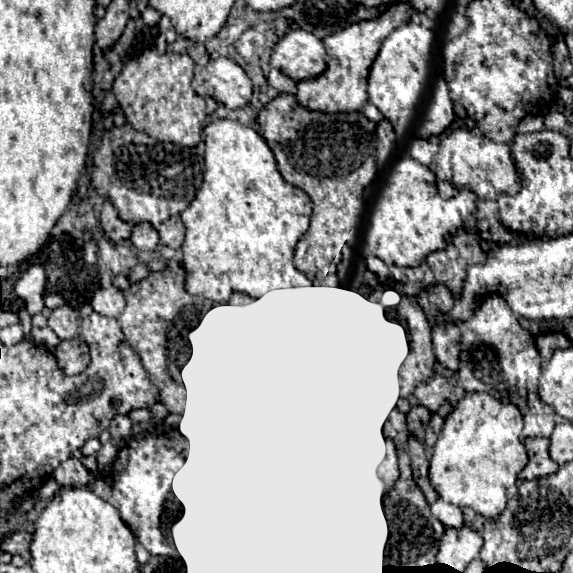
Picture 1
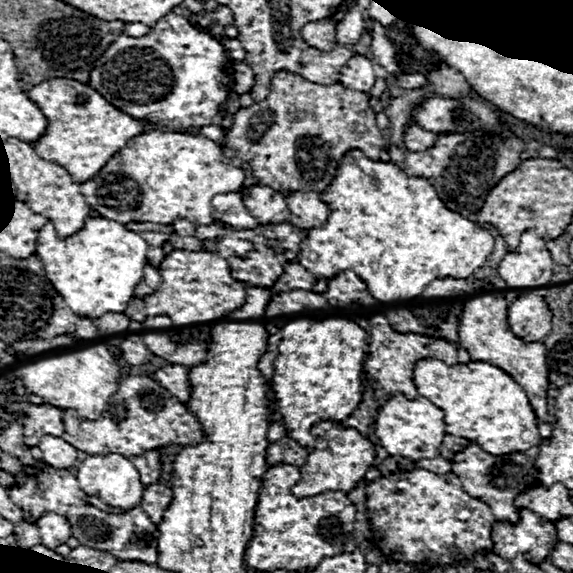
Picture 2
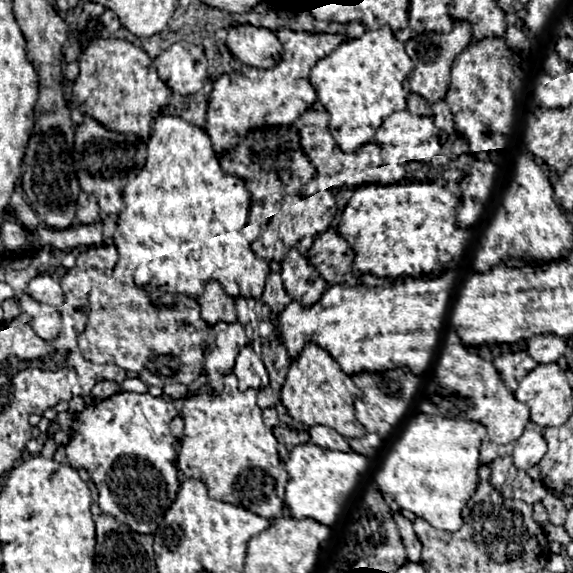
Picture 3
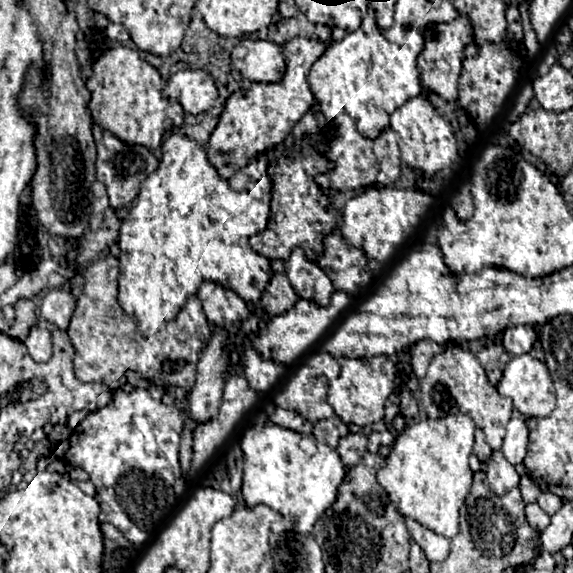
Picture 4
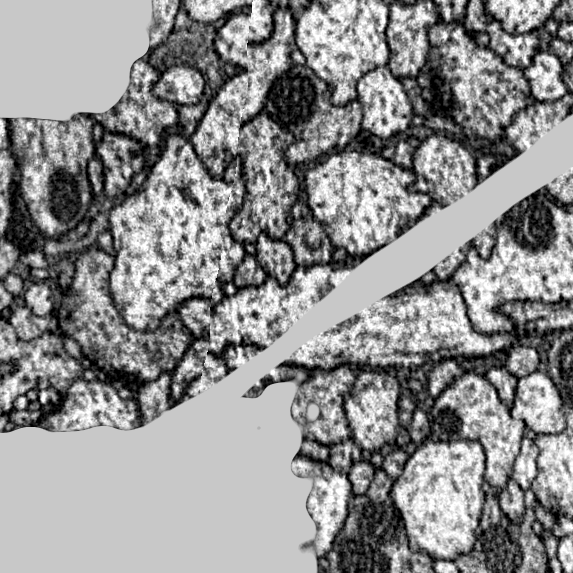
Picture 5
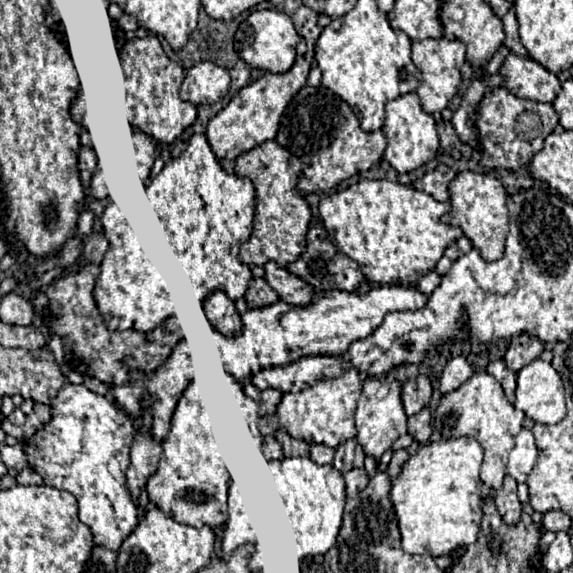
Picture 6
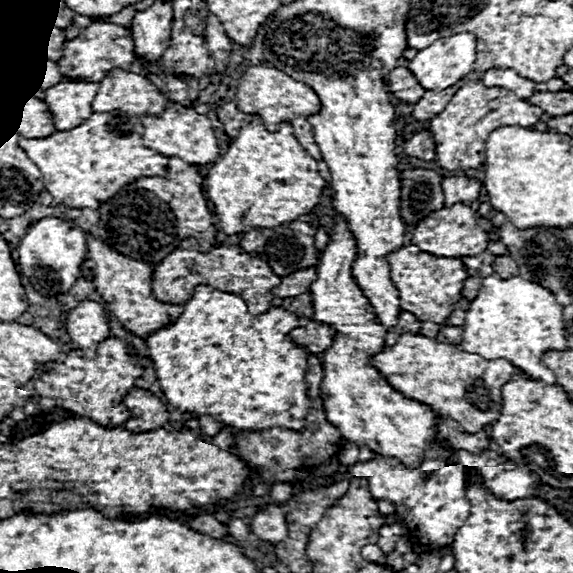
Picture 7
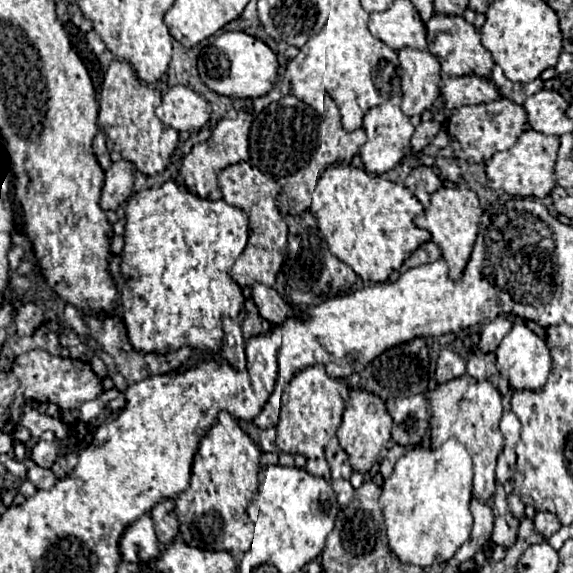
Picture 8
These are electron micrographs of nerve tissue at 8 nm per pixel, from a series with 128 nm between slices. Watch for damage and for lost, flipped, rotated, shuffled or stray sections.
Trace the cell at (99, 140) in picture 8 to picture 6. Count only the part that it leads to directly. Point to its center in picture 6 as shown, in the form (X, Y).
(88, 160)

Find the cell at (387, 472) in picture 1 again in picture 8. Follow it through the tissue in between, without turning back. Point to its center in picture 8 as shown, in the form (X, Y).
(295, 514)

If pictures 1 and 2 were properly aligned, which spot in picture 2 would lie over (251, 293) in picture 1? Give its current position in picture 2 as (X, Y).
(332, 218)

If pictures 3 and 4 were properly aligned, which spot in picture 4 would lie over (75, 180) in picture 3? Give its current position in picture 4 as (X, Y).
(87, 182)

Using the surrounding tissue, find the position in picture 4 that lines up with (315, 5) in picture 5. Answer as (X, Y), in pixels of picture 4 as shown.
(326, 50)

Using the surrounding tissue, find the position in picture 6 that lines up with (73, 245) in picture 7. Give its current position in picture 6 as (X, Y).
(277, 61)

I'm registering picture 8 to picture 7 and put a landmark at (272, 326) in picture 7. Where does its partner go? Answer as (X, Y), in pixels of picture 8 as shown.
(225, 289)

